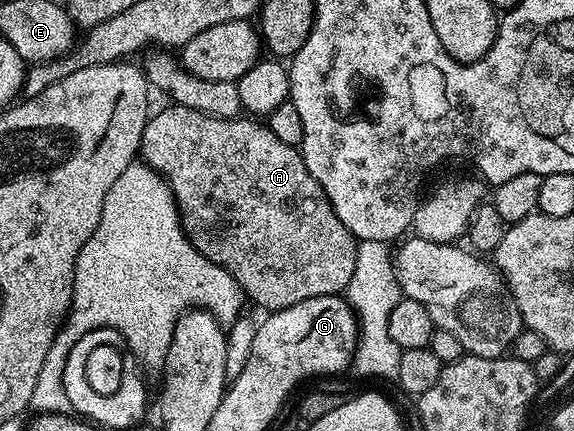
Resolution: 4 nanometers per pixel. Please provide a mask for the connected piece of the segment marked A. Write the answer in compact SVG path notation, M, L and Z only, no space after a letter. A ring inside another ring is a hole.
M168 104L165 110L160 110L157 114L155 111L149 117L146 128L142 132L138 154L151 170L159 170L163 174L164 181L171 188L172 195L176 197L180 226L184 229L184 235L190 240L190 244L194 244L194 248L198 252L202 252L202 256L206 256L206 260L231 272L233 280L240 285L249 303L253 302L254 305L261 306L264 312L271 312L290 308L302 300L345 293L347 285L350 284L350 278L354 275L358 239L348 231L346 224L342 224L342 220L338 220L326 192L322 192L318 180L314 180L314 176L310 176L310 168L306 168L299 149L290 144L282 144L282 140L278 140L278 136L274 136L274 132L270 132L270 128L263 121L253 120L248 116L215 118L198 112L194 108Z

